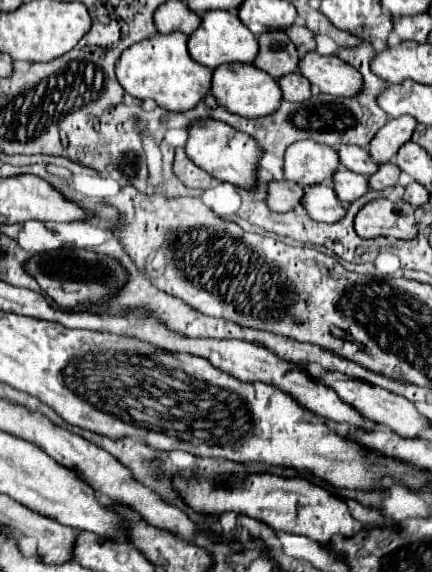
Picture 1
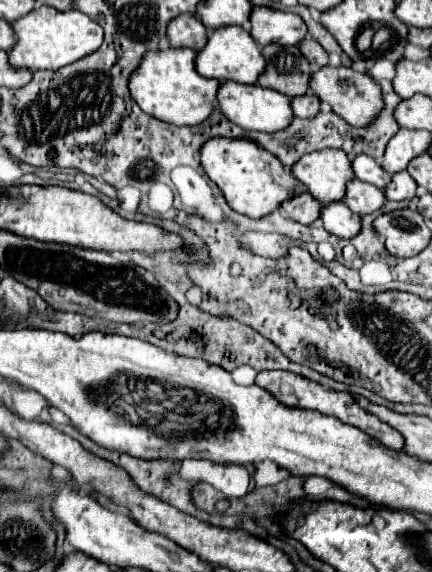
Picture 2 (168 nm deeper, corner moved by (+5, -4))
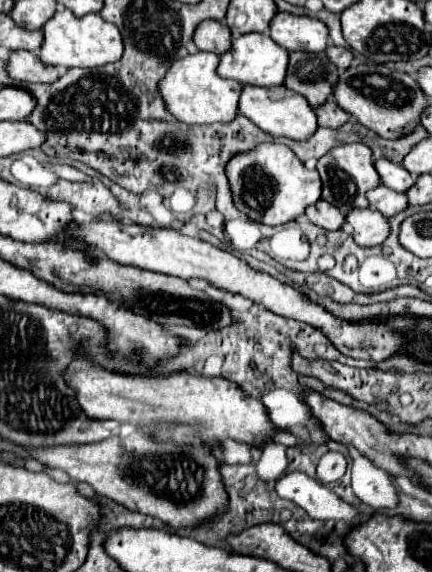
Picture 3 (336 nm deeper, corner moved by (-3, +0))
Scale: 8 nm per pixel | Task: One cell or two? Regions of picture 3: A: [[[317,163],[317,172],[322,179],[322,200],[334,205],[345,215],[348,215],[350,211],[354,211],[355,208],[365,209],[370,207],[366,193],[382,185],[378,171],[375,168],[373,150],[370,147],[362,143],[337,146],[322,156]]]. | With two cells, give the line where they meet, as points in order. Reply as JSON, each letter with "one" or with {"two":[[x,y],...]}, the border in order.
{"A":"one"}

